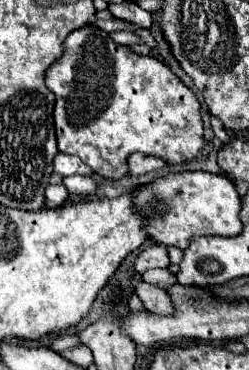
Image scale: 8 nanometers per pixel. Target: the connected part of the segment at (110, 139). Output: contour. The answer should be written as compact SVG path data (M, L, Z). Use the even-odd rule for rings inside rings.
M94 23L72 31L64 41L62 57L46 71L46 87L56 95L54 127L58 149L80 157L104 179L122 179L128 173L128 155L144 153L164 159L166 163L184 163L196 157L204 145L200 101L162 61L136 55L128 47L112 41L112 37Z

